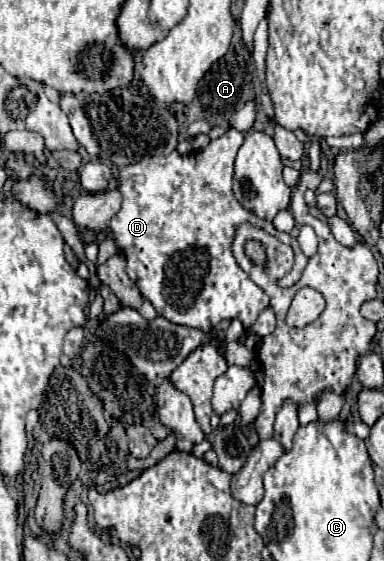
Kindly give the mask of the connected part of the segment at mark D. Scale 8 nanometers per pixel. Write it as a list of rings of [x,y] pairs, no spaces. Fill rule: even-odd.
[[[228,129],[222,137],[210,141],[210,145],[202,151],[194,151],[190,155],[180,155],[178,151],[172,151],[170,155],[142,159],[140,163],[124,167],[120,171],[120,191],[124,197],[122,209],[110,219],[110,229],[118,249],[124,253],[128,261],[126,267],[128,277],[138,285],[142,297],[150,299],[158,315],[170,319],[172,323],[202,329],[206,333],[222,319],[238,319],[246,331],[246,345],[254,353],[262,337],[252,333],[250,329],[256,323],[260,311],[268,307],[268,295],[262,293],[262,289],[256,287],[248,279],[248,275],[244,275],[244,271],[236,265],[230,253],[230,243],[234,239],[236,227],[244,221],[250,221],[256,227],[264,229],[266,233],[276,235],[280,241],[288,243],[296,255],[294,269],[290,271],[290,275],[302,275],[308,257],[302,253],[298,241],[292,235],[276,231],[268,219],[252,215],[236,201],[232,193],[232,175],[234,175],[234,157],[242,141],[244,133]]]

